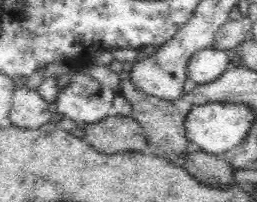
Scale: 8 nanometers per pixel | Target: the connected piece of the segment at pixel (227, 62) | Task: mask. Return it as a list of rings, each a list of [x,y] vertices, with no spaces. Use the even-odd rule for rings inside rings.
[[[204,48],[189,60],[187,78],[194,80],[196,85],[206,84],[220,78],[231,67],[231,58],[226,51]]]

